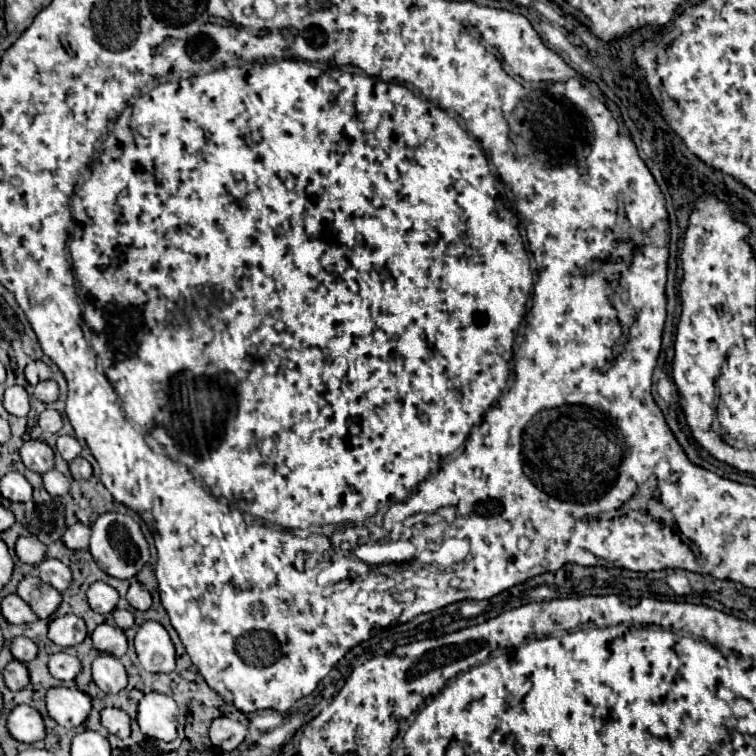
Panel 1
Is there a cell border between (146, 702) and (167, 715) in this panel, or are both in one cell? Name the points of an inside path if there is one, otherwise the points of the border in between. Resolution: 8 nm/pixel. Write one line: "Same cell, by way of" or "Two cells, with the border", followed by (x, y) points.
Same cell, by way of (157, 711)

